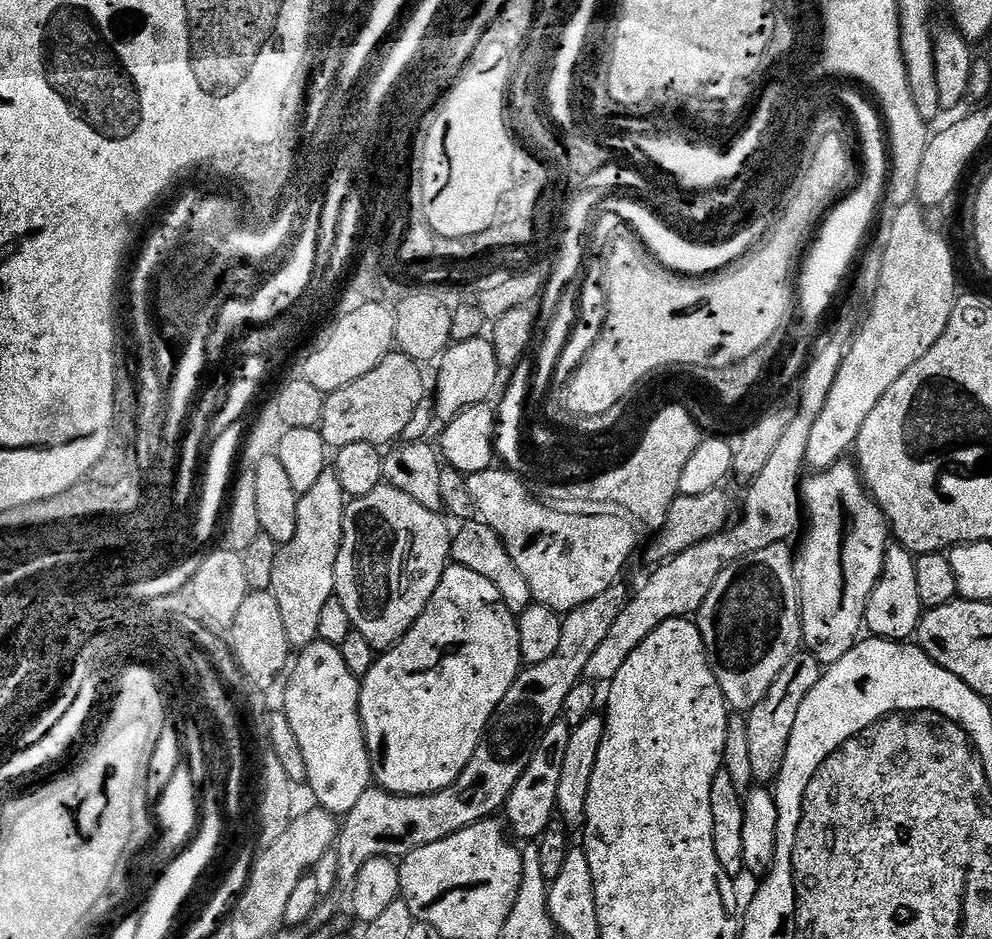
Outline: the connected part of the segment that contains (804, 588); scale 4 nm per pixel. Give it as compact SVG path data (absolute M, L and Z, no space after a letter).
M852 462L835 464L824 472L812 472L802 484L802 508L806 513L806 531L803 533L803 536L805 536L804 541L800 544L800 552L798 548L794 556L796 586L798 589L798 599L800 601L800 625L804 631L802 644L811 656L820 660L821 665L827 666L841 660L858 642L858 637L861 635L859 632L862 632L864 628L864 607L868 604L868 598L874 590L874 586L880 580L880 575L884 569L884 556L888 553L890 547L890 529L888 527L888 520L884 517L884 511L876 505L875 500L872 498L872 493L864 487L864 482L860 479L857 465Z

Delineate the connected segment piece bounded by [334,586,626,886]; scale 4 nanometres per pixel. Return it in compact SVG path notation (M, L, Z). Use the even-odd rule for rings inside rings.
M620 586L607 588L596 598L590 598L582 606L567 613L562 620L562 639L558 641L558 650L546 662L529 664L521 671L516 680L506 690L506 698L498 702L474 758L458 774L450 786L440 792L431 792L425 796L399 796L385 792L379 786L369 786L366 794L358 798L354 810L343 817L338 828L334 851L338 858L338 881L350 886L356 881L358 870L375 856L403 858L422 846L442 842L466 826L474 826L481 818L496 814L508 802L508 795L514 790L518 778L530 766L530 758L548 727L560 719L562 702L566 694L581 683L586 662L594 650L602 646L610 626L618 618L626 603L626 592ZM468 804L476 812L468 812Z

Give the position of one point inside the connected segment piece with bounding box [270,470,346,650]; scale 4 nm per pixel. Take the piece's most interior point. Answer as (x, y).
(304, 580)

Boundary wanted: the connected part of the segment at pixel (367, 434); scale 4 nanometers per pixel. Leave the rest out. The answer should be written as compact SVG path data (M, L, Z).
M393 350L386 358L382 358L382 362L378 362L378 366L374 366L374 370L370 370L370 374L362 374L362 378L342 386L342 390L327 393L323 397L324 405L318 425L325 446L329 450L335 450L342 446L350 446L354 442L388 446L399 441L406 430L406 422L410 422L410 417L414 414L418 402L426 398L424 376L420 373L420 368L421 365L417 361L403 356L399 350Z

